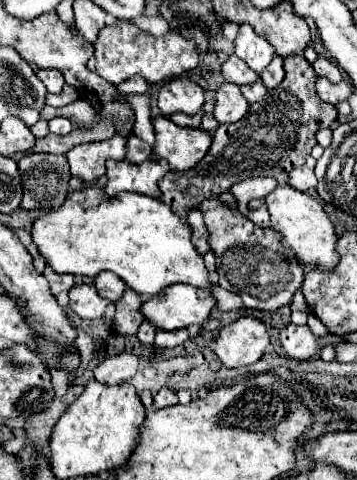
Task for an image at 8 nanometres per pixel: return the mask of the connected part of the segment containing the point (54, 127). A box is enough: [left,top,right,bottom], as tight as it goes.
[49,117,73,135]

